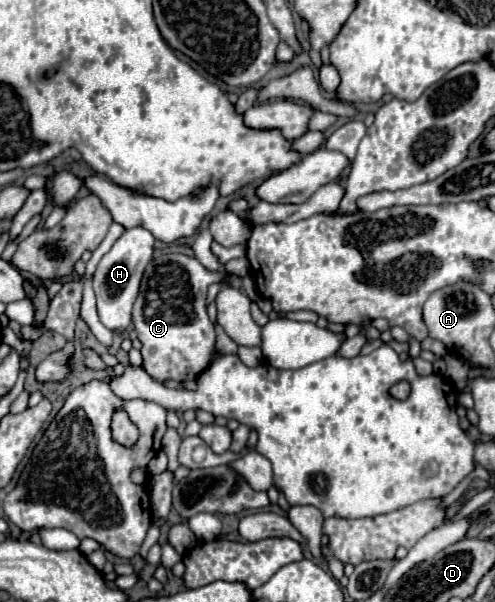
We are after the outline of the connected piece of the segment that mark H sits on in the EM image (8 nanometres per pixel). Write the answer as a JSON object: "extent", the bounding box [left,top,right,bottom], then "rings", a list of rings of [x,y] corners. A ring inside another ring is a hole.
{"extent":[94,228,154,334],"rings":[[[128,228],[112,246],[112,250],[100,260],[96,274],[94,274],[94,294],[96,294],[96,308],[100,322],[116,332],[124,334],[132,324],[132,304],[138,296],[138,286],[144,274],[146,264],[152,260],[154,252],[154,236],[146,228]]]}

